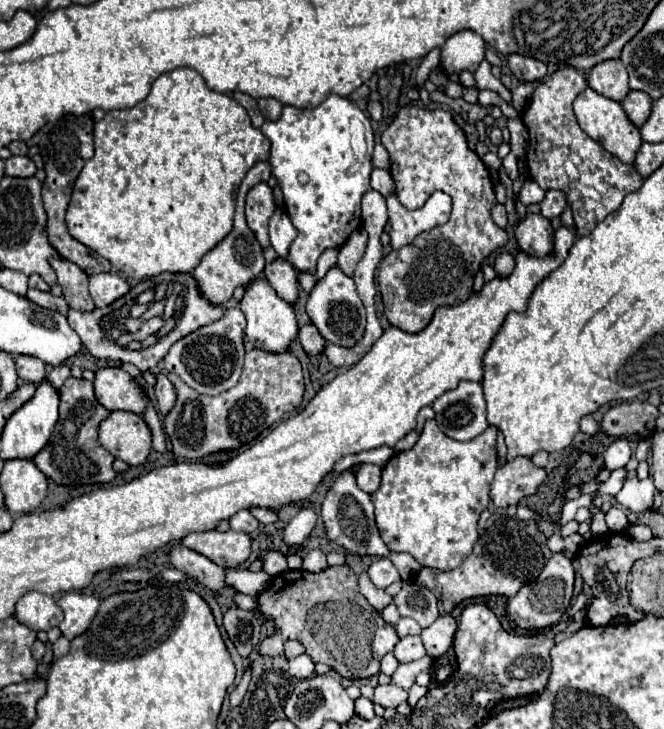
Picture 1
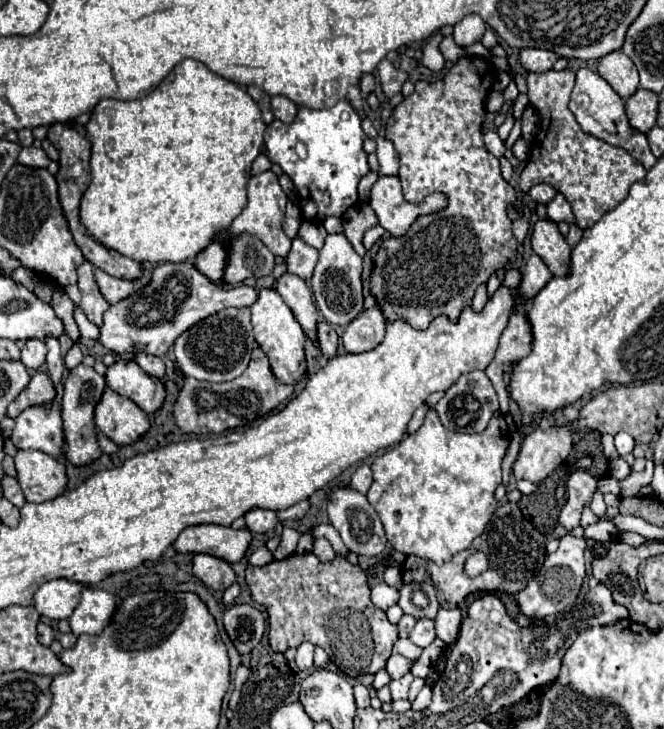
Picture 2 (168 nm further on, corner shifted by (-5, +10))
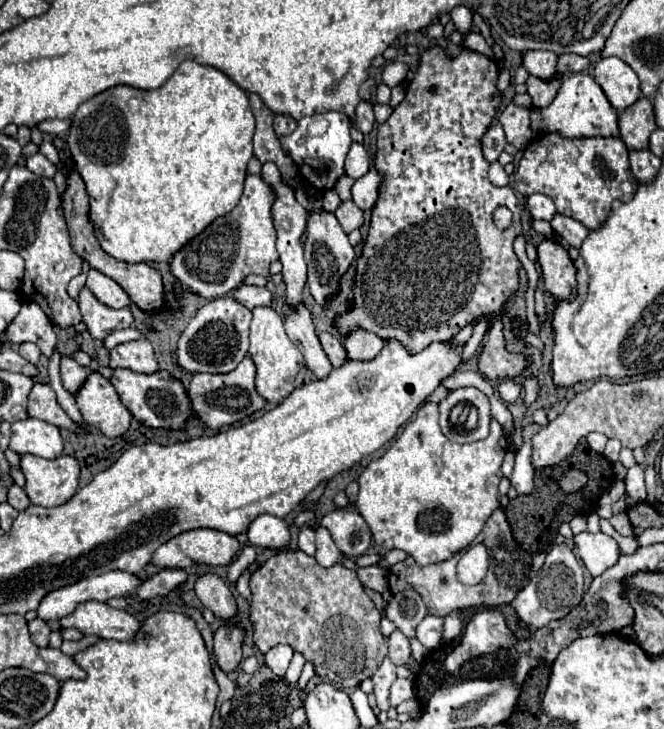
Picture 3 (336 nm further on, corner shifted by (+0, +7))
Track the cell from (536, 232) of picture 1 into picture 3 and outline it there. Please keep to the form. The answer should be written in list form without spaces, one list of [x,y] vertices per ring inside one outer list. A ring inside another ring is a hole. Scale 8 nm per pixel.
[[[543,239],[537,245],[537,255],[543,269],[545,289],[557,301],[571,301],[577,291],[577,279],[575,279],[577,269],[569,253],[559,243]]]

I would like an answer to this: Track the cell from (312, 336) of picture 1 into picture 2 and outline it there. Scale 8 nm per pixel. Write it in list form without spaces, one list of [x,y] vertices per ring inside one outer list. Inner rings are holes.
[[[326,320],[318,322],[316,334],[318,334],[318,346],[320,346],[322,354],[332,358],[336,354],[336,350],[338,350],[338,334],[334,332],[334,328]]]

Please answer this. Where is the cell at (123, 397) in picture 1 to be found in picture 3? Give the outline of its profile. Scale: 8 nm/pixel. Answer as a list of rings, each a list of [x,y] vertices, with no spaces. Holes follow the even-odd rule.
[[[115,369],[111,383],[117,389],[121,403],[145,427],[177,431],[177,429],[183,429],[187,419],[193,415],[191,399],[187,395],[183,383],[175,377],[171,377],[169,371],[155,371],[151,375],[143,375],[143,373],[135,373],[129,369]]]

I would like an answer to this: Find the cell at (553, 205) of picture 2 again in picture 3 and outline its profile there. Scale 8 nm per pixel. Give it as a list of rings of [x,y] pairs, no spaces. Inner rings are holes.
[[[555,215],[553,221],[551,221],[551,227],[575,249],[581,247],[581,243],[587,239],[589,235],[589,229],[583,227],[579,221],[573,221],[571,217],[563,217],[563,215]]]

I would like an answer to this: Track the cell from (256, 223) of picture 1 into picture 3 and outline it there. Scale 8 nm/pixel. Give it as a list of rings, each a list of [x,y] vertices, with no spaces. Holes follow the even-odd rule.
[[[247,175],[245,179],[245,189],[241,195],[239,205],[229,211],[227,215],[217,217],[209,227],[205,227],[197,237],[193,237],[187,245],[183,245],[169,261],[169,271],[171,275],[177,277],[177,281],[187,287],[189,291],[205,297],[205,299],[215,299],[231,293],[237,289],[247,275],[269,275],[269,265],[279,259],[279,253],[275,249],[275,229],[271,221],[271,203],[273,203],[273,191],[269,185],[259,177],[259,175]]]

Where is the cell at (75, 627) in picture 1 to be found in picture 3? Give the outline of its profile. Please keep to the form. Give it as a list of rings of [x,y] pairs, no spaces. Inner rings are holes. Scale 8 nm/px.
[[[99,601],[81,603],[71,615],[61,617],[59,623],[65,629],[75,627],[85,635],[99,635],[101,639],[117,641],[133,641],[141,629],[141,623],[133,615]]]

